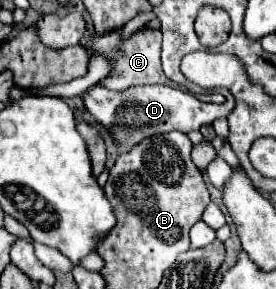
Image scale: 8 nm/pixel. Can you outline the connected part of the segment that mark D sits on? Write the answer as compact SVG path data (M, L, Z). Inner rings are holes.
M95 85L83 95L83 99L89 113L99 123L103 123L121 145L133 147L141 139L153 133L197 131L203 125L211 125L213 119L217 117L227 117L235 107L235 99L229 89L223 89L223 93L227 95L227 101L223 105L213 105L213 103L203 103L191 93L173 89L169 85L139 85L139 87L129 87L125 91L111 91L103 85Z

